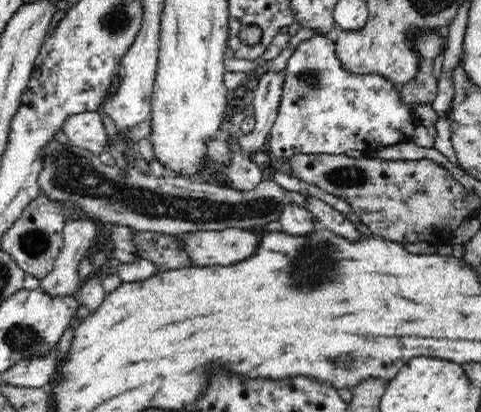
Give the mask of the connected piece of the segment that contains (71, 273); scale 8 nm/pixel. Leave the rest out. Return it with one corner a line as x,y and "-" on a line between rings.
95,218
66,222
63,227
63,246
55,260
53,270
46,274
40,287
57,296
76,295
79,286
79,264
89,248
95,244
95,237
102,225

